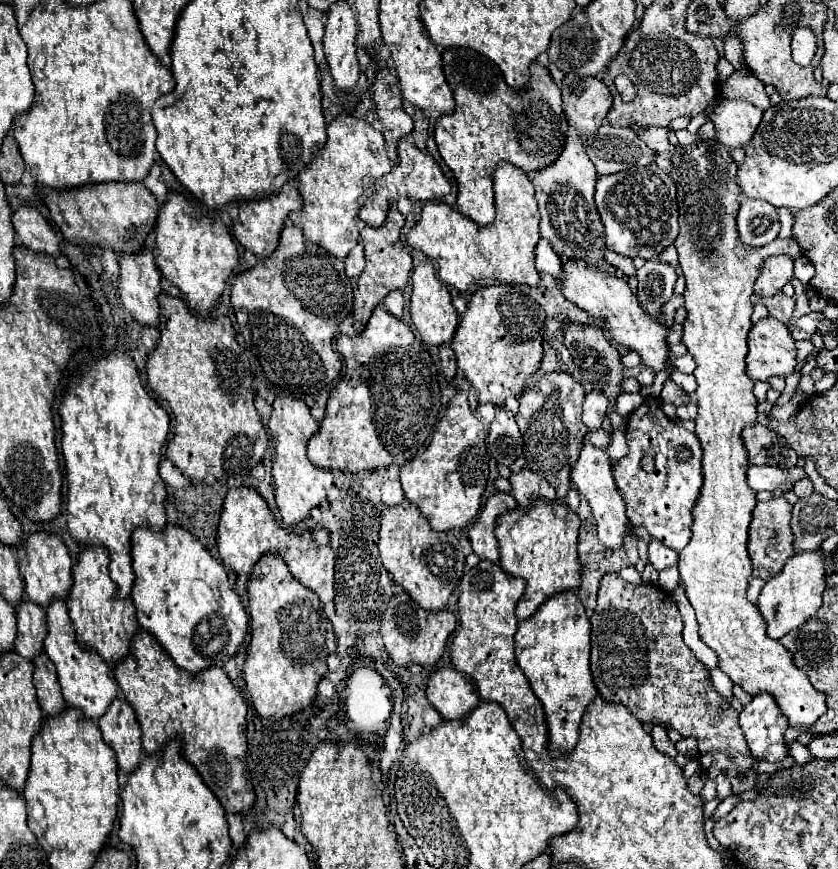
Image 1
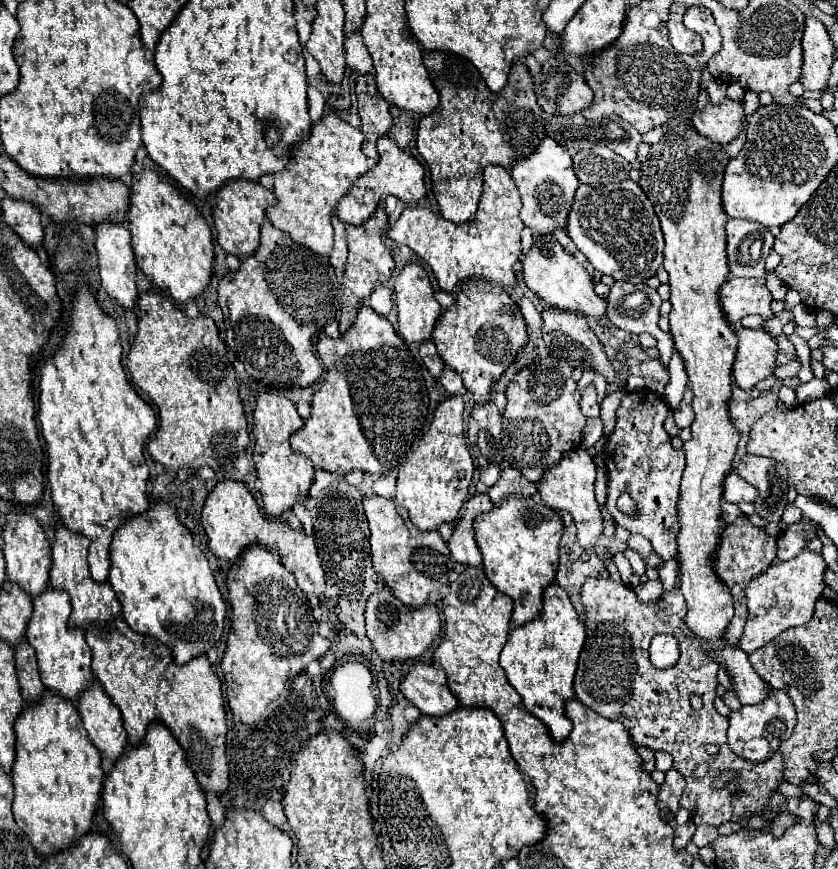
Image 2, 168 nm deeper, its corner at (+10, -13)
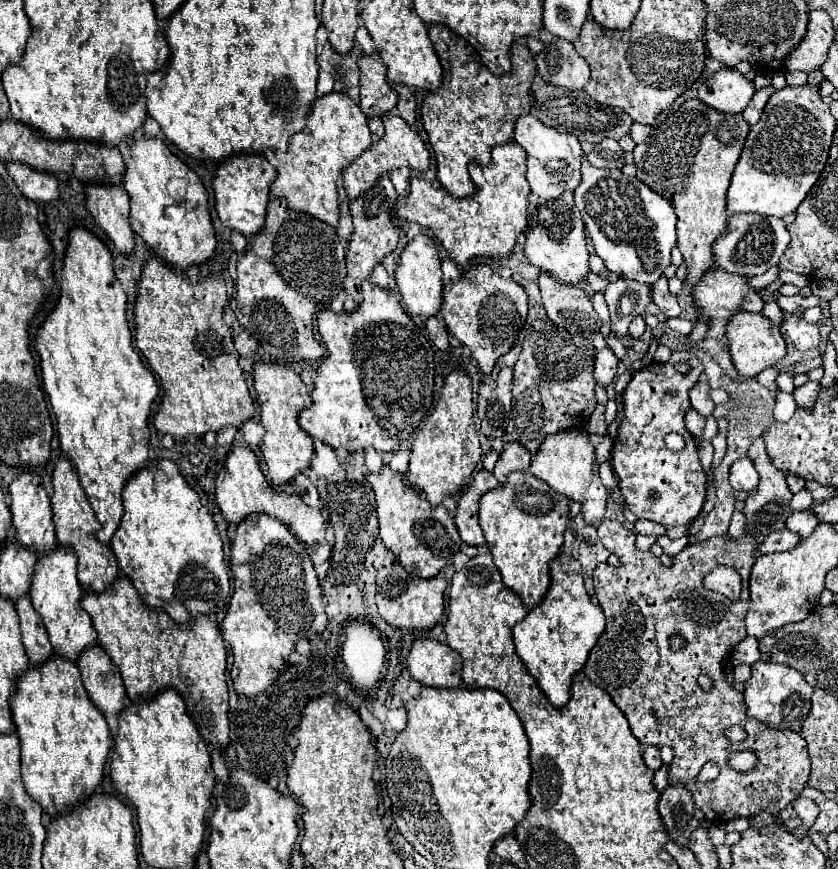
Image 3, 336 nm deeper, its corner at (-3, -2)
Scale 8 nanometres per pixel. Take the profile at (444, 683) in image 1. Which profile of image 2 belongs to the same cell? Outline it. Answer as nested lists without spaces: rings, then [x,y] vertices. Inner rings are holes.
[[[411,666],[409,674],[401,682],[401,692],[413,706],[419,708],[421,714],[431,718],[441,718],[459,706],[447,686],[445,672],[435,666]]]

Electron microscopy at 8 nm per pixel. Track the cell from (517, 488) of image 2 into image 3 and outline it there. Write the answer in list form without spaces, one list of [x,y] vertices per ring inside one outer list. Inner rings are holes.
[[[504,443],[504,449],[494,465],[494,477],[498,483],[506,483],[506,475],[512,471],[528,471],[530,467],[530,451],[520,443]]]

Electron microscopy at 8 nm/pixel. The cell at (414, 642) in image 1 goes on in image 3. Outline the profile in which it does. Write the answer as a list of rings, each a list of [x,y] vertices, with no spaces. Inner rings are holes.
[[[392,563],[380,569],[376,577],[376,587],[378,587],[376,591],[378,611],[392,627],[398,627],[402,631],[432,629],[444,615],[444,589],[446,589],[444,573],[438,573],[434,579],[420,579],[410,577],[400,563]]]

